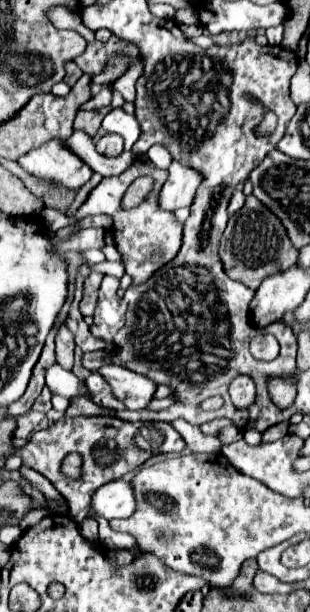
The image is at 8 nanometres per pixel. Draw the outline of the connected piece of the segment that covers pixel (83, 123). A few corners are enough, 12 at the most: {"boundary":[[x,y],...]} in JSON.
{"boundary":[[112,108],[80,110],[74,128],[94,136]]}

